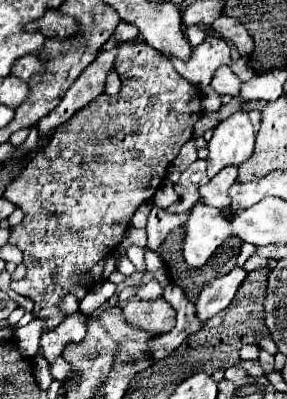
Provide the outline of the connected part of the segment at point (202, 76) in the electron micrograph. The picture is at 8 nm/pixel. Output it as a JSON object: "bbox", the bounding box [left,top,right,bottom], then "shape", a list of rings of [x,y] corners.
{"bbox":[173,35,231,89],"shape":[[[207,35],[205,41],[199,47],[193,47],[193,55],[187,63],[183,63],[183,71],[181,71],[179,59],[173,61],[173,67],[189,83],[203,89],[203,87],[209,85],[209,81],[211,81],[217,67],[227,65],[227,63],[231,65],[229,53],[231,53],[231,47],[221,37]]]}

